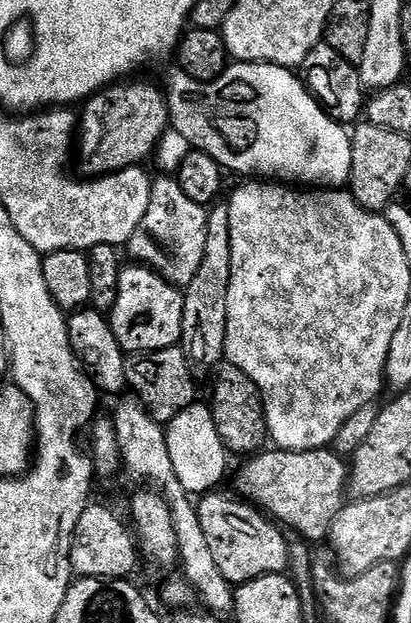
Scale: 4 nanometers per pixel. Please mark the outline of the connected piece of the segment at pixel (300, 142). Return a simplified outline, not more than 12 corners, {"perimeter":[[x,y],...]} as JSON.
{"perimeter":[[282,65],[164,84],[173,132],[246,179],[349,186],[351,134]]}

